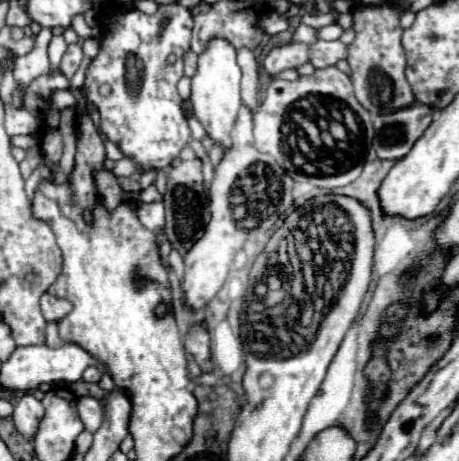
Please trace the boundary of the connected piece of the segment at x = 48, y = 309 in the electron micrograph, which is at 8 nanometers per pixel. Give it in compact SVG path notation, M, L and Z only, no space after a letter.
M49 293L41 295L41 313L47 321L59 321L63 315L67 315L67 311L71 311L71 303L65 299L55 299Z

